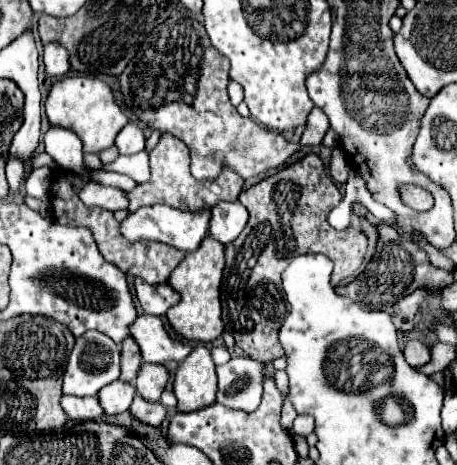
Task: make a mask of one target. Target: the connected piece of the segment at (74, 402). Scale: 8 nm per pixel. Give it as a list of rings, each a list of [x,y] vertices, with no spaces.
[[[62,397],[62,409],[74,421],[98,421],[102,419],[104,411],[98,403],[98,397]]]

